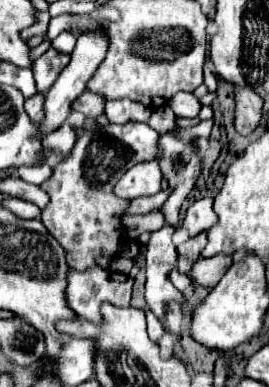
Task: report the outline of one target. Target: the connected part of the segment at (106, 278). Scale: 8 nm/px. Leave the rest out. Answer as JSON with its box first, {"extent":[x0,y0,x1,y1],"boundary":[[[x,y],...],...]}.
{"extent":[66,268,133,324],"boundary":[[[90,268],[86,272],[70,270],[66,288],[68,304],[92,324],[102,324],[100,304],[108,302],[118,308],[130,306],[133,282],[128,275],[104,268]]]}

